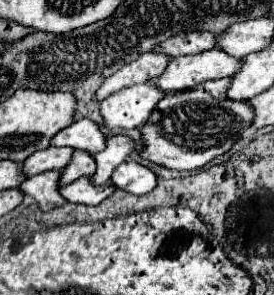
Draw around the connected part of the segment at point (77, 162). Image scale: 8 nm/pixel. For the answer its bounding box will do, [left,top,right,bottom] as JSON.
[60,150,96,186]

